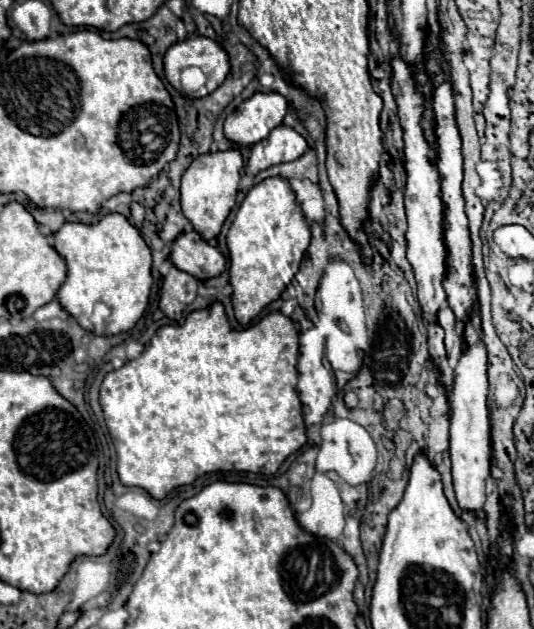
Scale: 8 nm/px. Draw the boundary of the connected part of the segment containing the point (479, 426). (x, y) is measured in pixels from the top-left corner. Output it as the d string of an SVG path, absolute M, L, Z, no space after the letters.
M472 325L464 331L466 351L454 369L454 389L450 395L450 459L456 499L462 511L472 511L486 517L486 479L490 475L490 417L488 417L488 377L486 377L486 347Z

